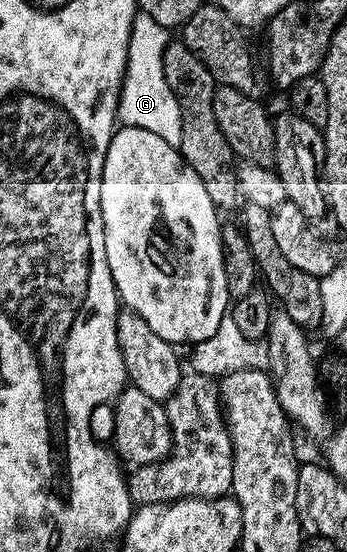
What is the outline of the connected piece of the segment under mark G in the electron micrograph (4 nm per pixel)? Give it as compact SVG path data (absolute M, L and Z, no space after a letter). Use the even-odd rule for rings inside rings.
M136 16L128 44L128 66L124 72L124 85L120 89L116 120L121 126L154 131L154 135L162 135L166 143L178 147L182 143L182 115L176 94L168 86L168 78L164 75L164 53L168 49L169 40L169 30L154 23L154 19Z

